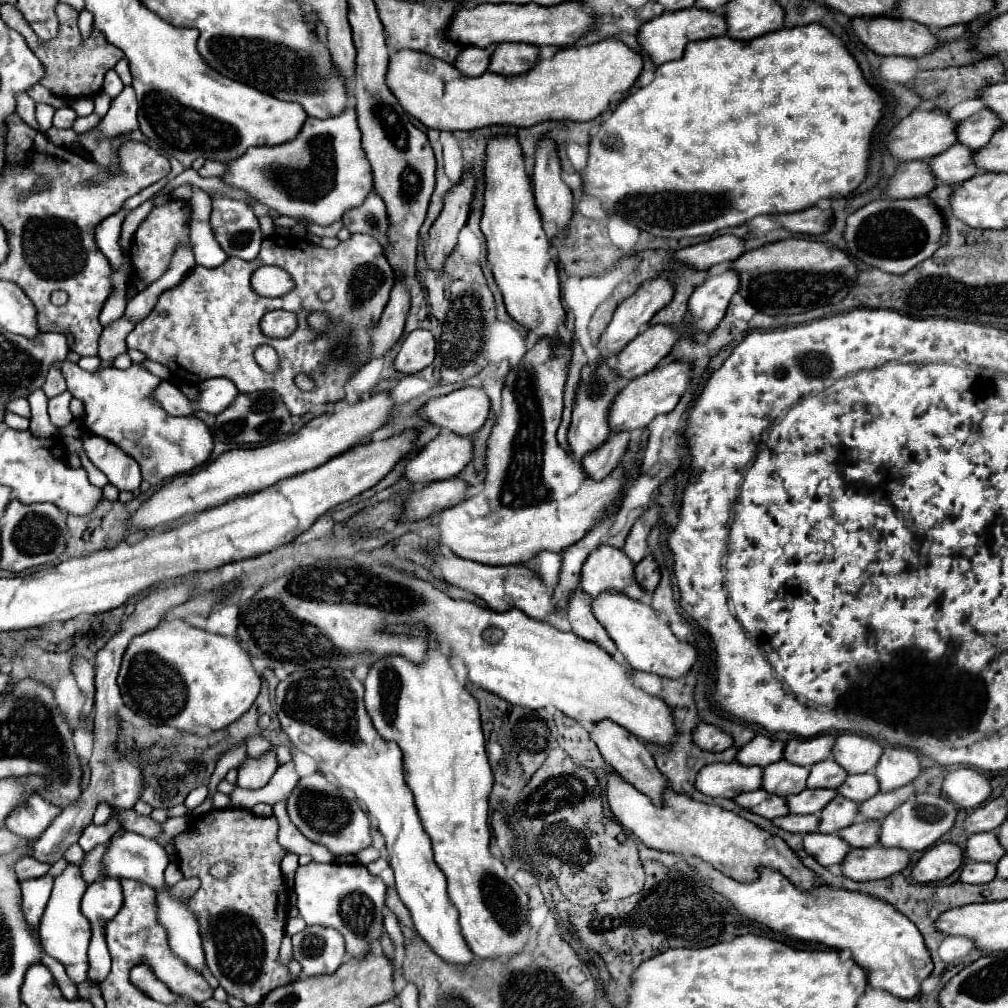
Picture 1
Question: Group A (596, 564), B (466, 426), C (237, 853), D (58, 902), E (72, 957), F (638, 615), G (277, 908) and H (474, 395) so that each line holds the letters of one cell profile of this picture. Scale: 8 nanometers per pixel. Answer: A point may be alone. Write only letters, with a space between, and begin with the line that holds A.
A
B H
C G
D E
F

